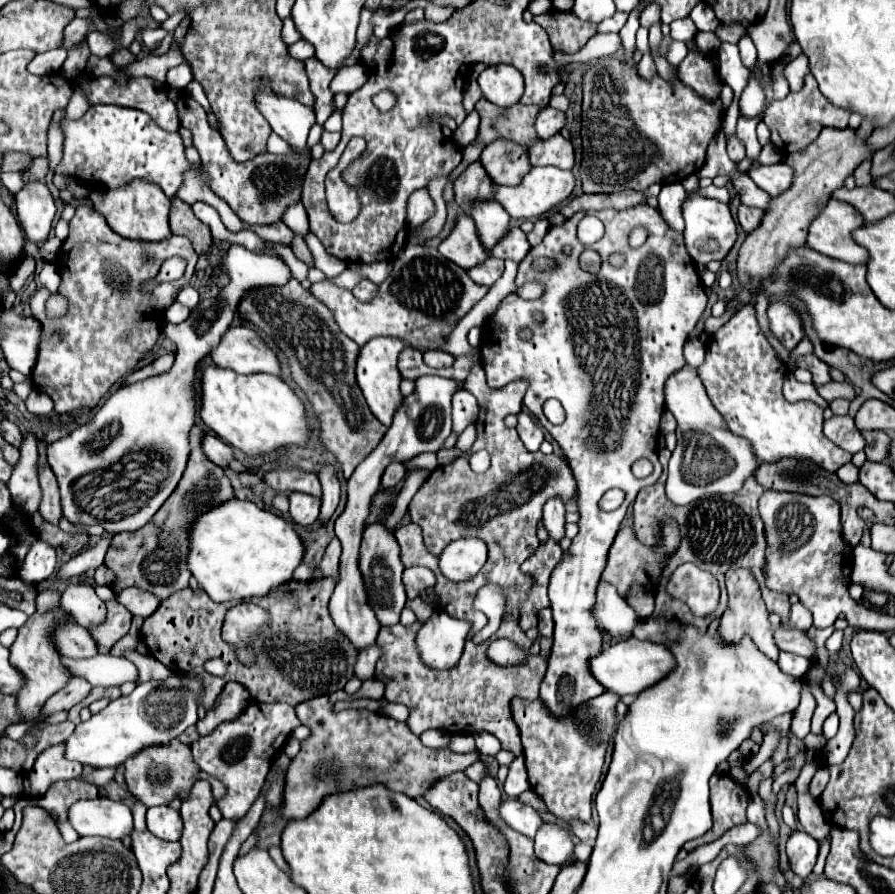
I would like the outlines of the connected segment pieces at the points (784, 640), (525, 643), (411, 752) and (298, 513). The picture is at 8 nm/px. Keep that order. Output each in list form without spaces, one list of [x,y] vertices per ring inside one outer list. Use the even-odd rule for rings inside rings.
[[[773,628],[773,638],[779,650],[793,652],[805,658],[815,658],[815,644],[807,638],[805,632],[793,628]]]
[[[505,614],[499,632],[497,632],[493,638],[489,638],[489,642],[495,640],[495,638],[509,638],[509,640],[517,642],[519,646],[523,646],[525,650],[529,650],[531,644],[533,644],[533,642],[525,636],[525,632],[519,628],[519,614]]]
[[[331,696],[313,698],[297,706],[297,716],[301,724],[311,730],[311,736],[301,742],[301,752],[289,764],[287,802],[283,798],[279,810],[263,812],[261,824],[273,822],[275,816],[287,820],[307,818],[319,808],[323,798],[373,784],[383,784],[393,792],[419,798],[433,786],[433,782],[477,762],[477,752],[455,754],[451,750],[431,750],[423,746],[419,736],[415,736],[405,722],[397,722],[383,714],[377,716],[369,710],[333,712],[331,706]]]
[[[303,492],[289,494],[289,514],[293,522],[299,526],[311,526],[319,518],[319,508],[321,508],[321,498]]]

